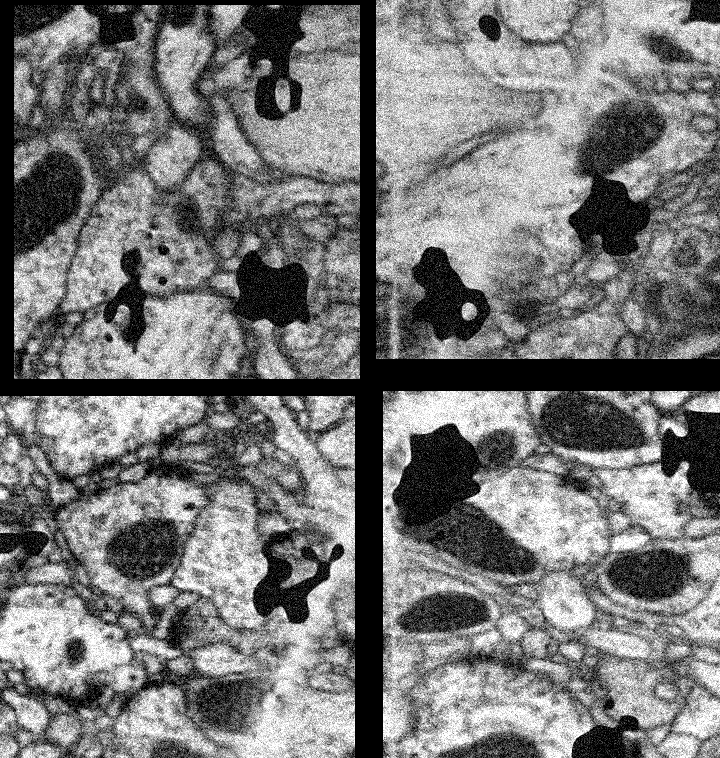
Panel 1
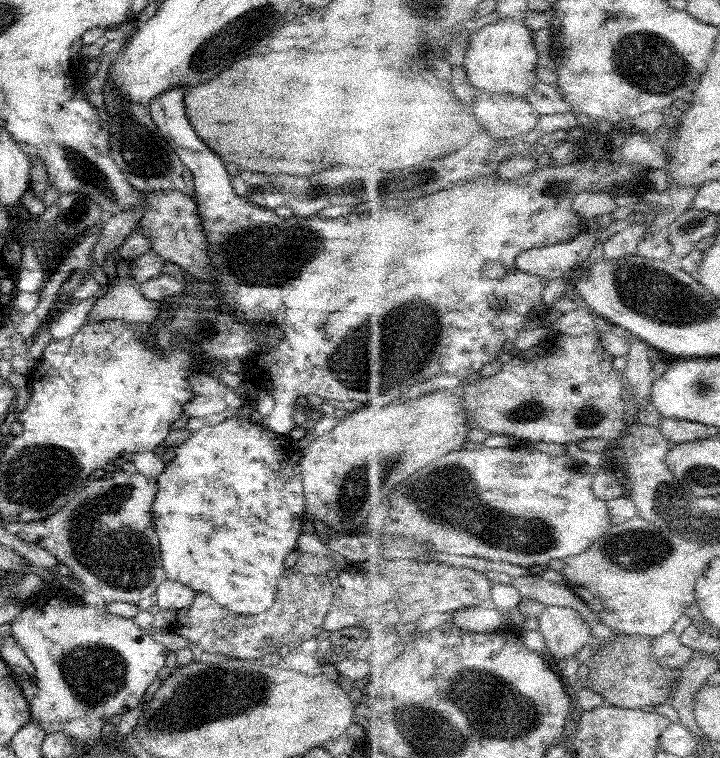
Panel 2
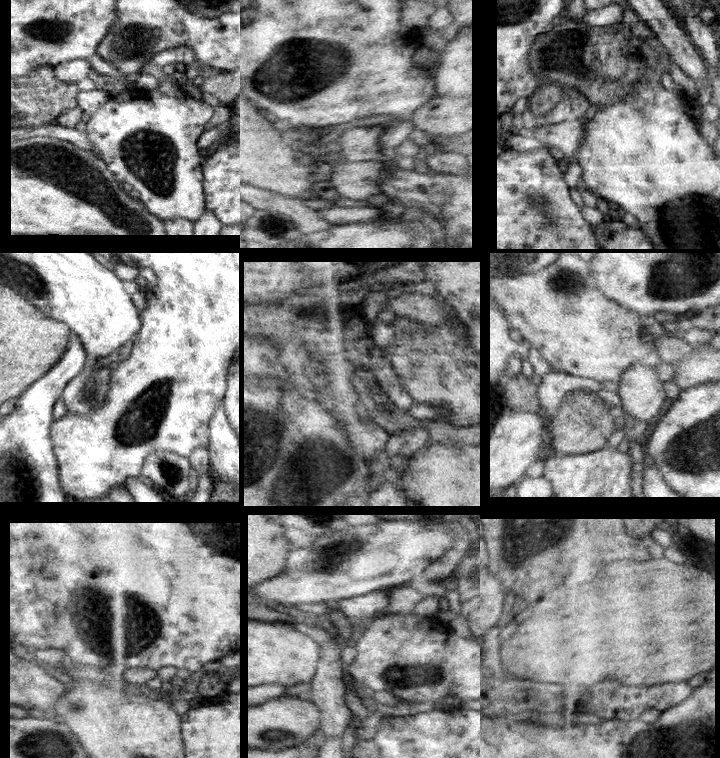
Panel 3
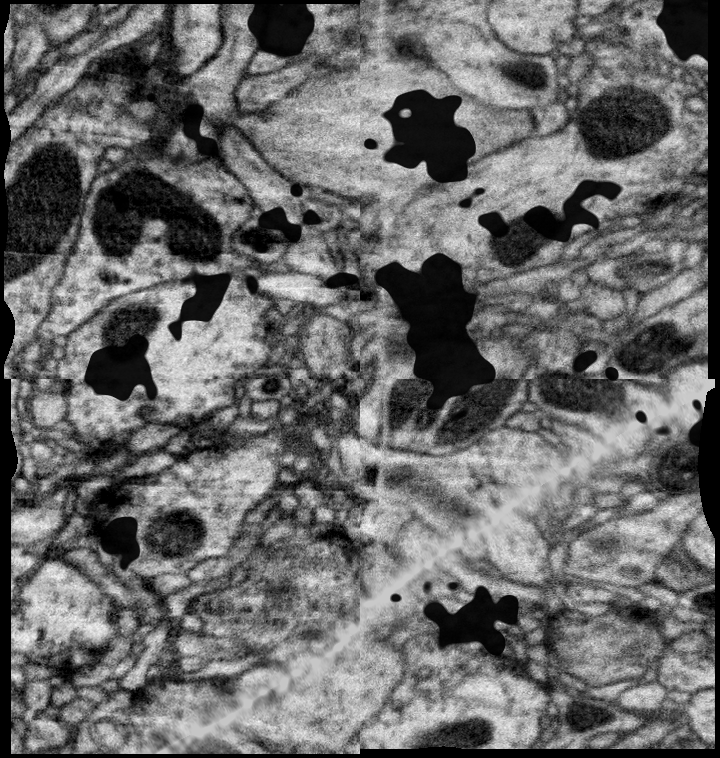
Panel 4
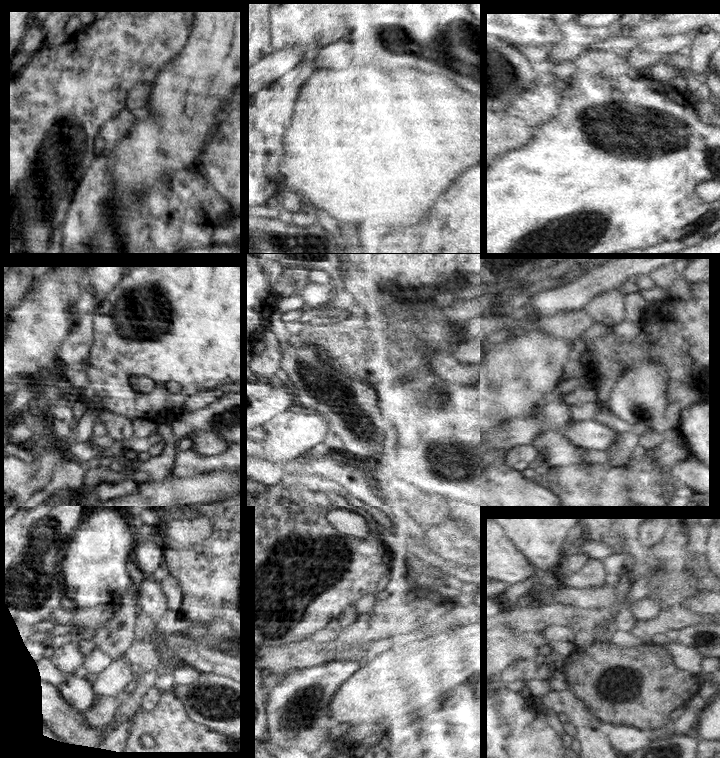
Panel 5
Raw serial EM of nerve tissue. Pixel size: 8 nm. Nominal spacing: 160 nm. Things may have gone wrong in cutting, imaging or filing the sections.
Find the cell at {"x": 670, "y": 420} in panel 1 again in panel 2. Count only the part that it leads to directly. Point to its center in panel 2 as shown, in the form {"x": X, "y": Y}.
{"x": 677, "y": 431}

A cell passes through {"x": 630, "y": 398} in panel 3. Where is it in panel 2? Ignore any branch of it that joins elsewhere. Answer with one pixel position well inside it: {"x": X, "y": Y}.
{"x": 566, "y": 632}

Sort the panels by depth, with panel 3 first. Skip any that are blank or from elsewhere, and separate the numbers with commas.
3, 2, 1, 4, 5

